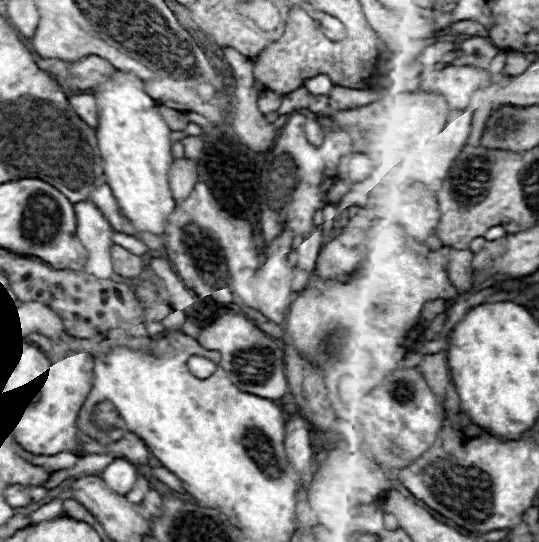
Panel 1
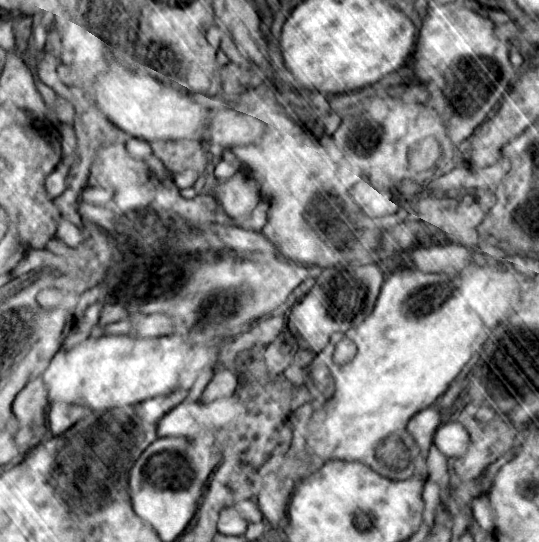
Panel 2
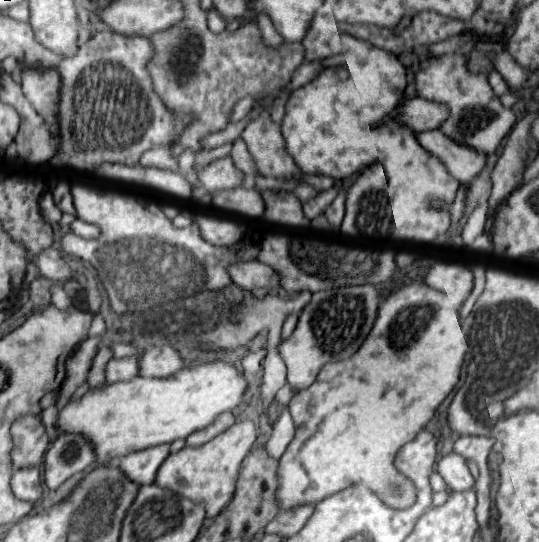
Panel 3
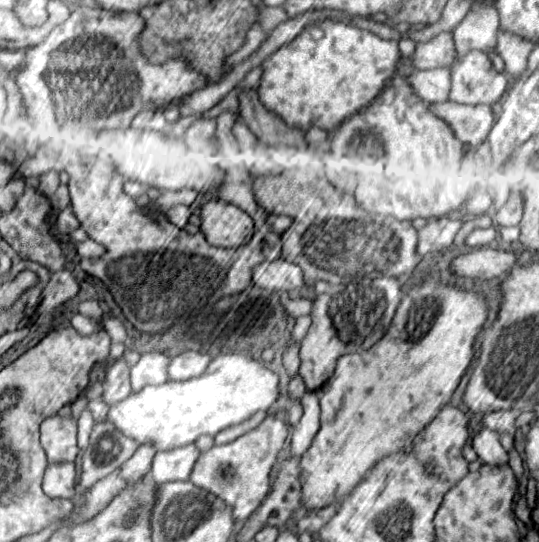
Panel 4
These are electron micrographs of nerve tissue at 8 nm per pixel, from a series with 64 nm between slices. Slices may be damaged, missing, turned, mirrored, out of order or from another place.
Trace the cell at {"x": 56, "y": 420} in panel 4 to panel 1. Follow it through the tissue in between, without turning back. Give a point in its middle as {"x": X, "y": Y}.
{"x": 87, "y": 72}

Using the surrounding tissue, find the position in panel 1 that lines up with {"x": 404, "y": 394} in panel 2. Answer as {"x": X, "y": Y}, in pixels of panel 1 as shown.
{"x": 161, "y": 428}

